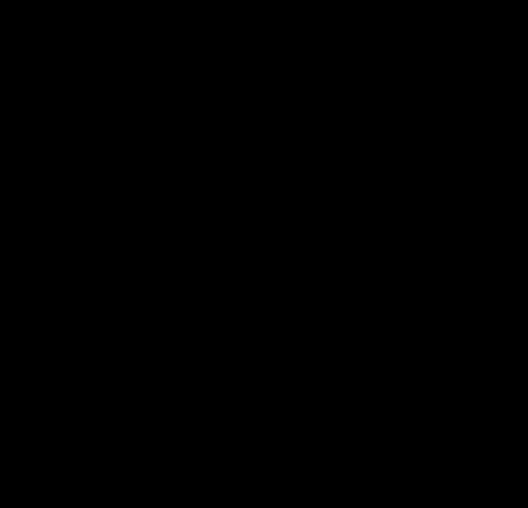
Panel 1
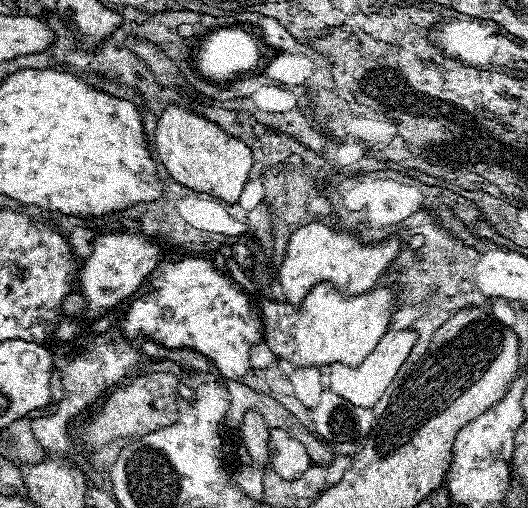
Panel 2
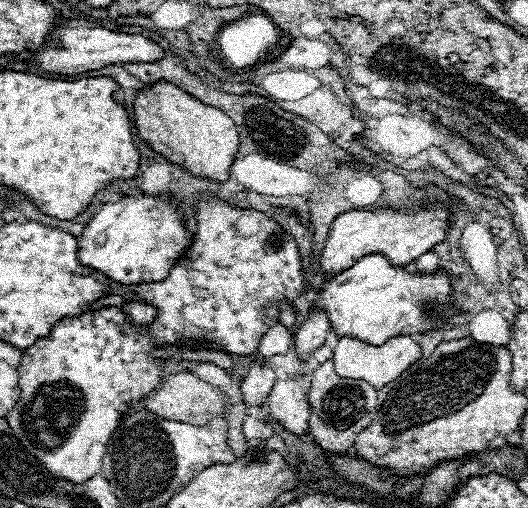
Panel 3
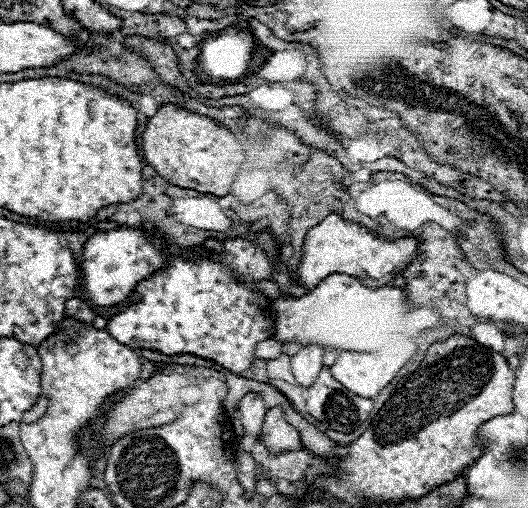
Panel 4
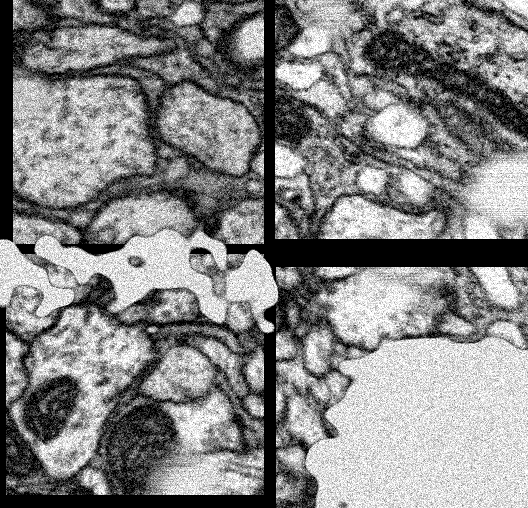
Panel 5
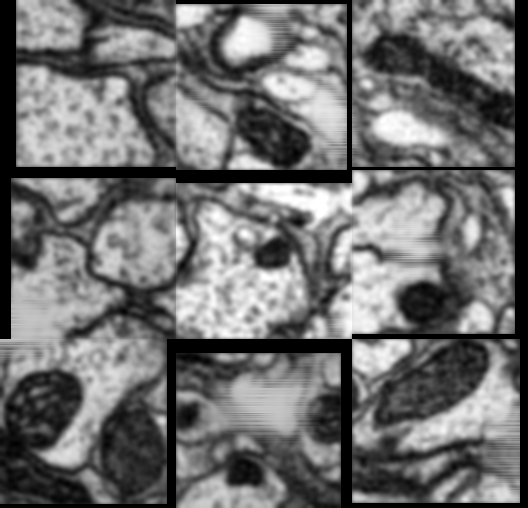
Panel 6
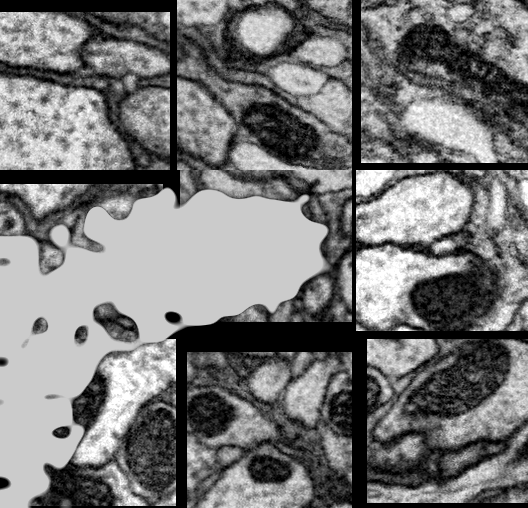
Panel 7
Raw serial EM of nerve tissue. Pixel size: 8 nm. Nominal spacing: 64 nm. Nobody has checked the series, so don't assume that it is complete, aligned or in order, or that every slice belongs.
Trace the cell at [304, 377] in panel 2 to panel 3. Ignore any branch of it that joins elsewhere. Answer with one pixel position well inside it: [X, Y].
[313, 334]

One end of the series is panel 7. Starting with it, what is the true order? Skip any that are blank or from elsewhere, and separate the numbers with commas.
7, 6, 3, 5, 4, 2

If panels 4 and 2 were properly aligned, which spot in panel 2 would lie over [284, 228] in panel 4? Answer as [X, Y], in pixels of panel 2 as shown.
[278, 230]

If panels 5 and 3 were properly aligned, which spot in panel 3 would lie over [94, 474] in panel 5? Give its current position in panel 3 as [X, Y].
[100, 488]

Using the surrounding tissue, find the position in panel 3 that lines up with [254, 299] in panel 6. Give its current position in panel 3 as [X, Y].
[255, 286]

